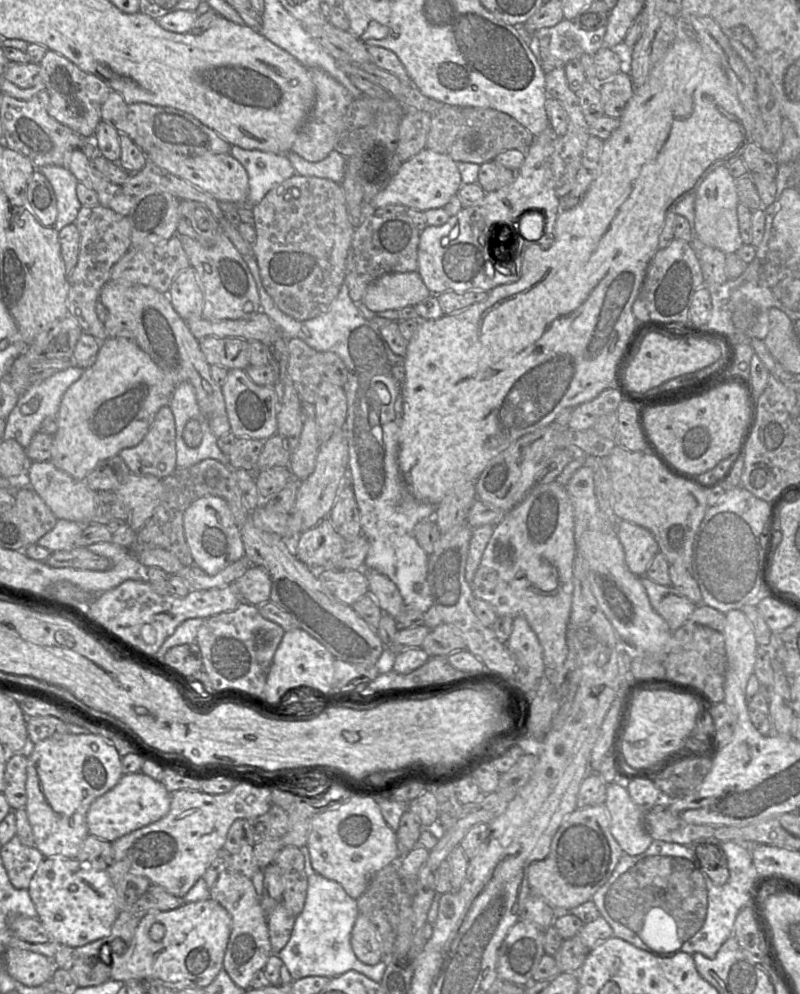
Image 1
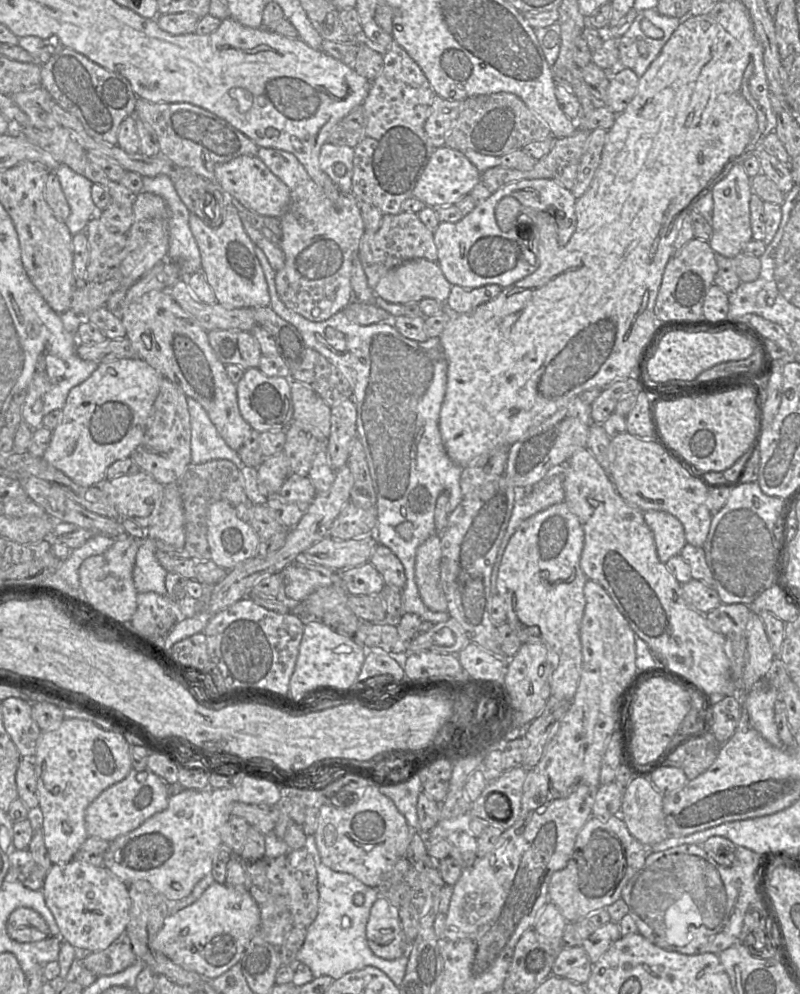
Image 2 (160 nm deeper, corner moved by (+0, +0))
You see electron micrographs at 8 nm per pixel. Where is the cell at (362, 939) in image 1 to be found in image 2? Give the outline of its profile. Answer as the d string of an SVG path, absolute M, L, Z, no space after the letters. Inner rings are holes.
M378 898L371 907L366 939L371 951L386 960L397 959L409 951L397 911L384 898Z

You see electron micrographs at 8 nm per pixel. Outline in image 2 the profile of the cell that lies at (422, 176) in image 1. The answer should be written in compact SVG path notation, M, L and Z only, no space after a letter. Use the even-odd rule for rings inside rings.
M447 146L436 147L413 190L413 197L432 208L454 205L463 196L469 195L480 181L481 173L464 152Z

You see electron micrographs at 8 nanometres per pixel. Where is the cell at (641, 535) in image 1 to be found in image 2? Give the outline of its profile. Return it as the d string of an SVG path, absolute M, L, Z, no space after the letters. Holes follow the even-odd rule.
M646 511L644 520L653 533L657 555L661 562L666 563L671 557L679 555L687 544L682 523L673 515L663 511Z

